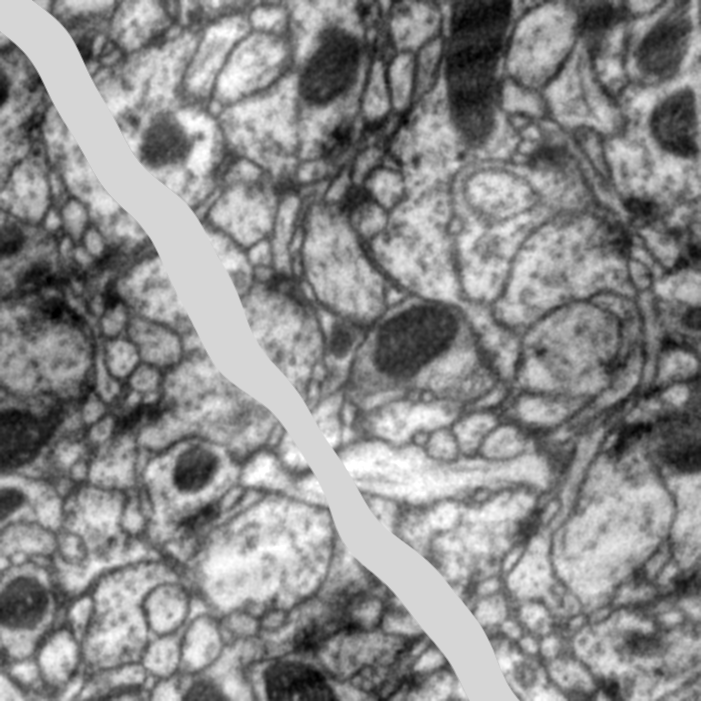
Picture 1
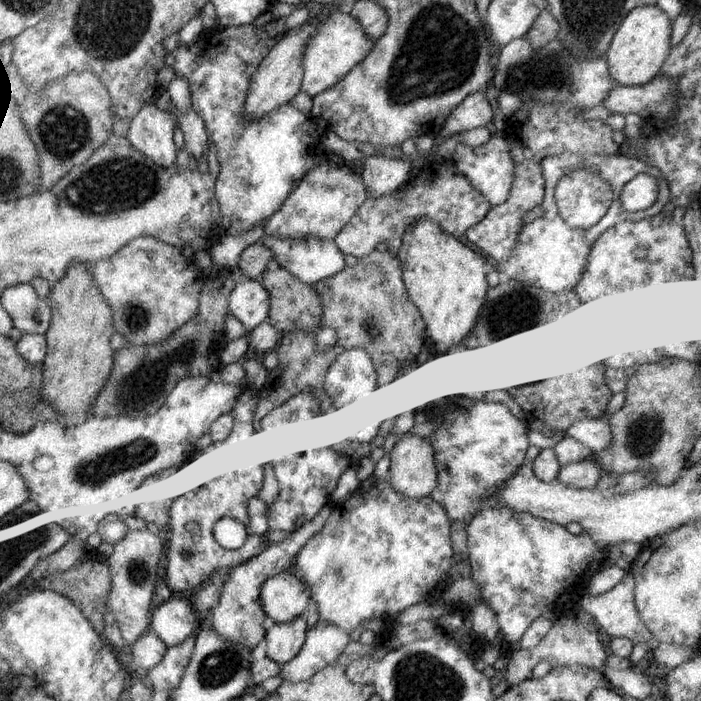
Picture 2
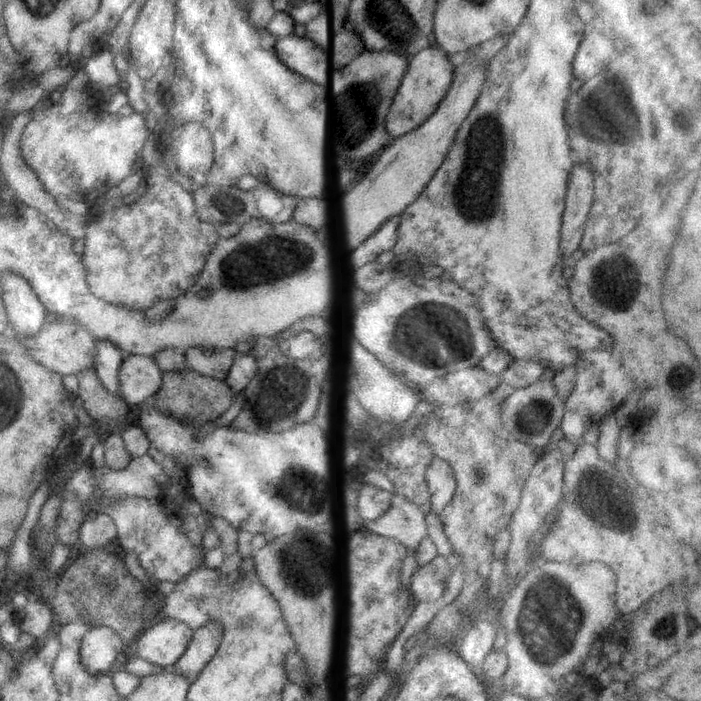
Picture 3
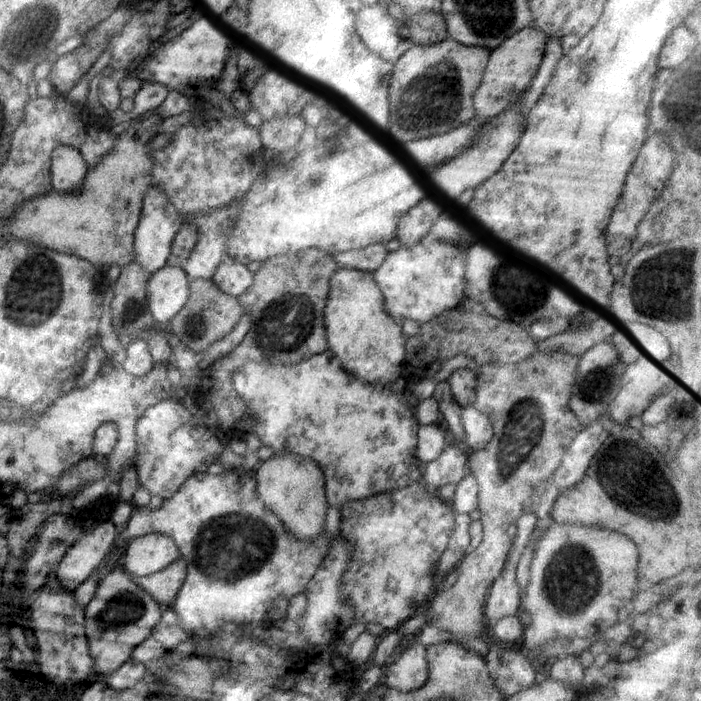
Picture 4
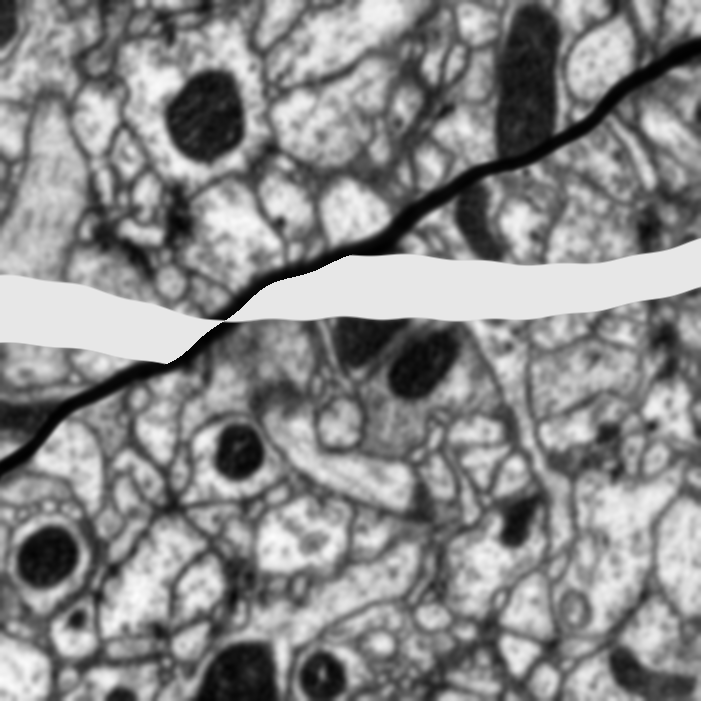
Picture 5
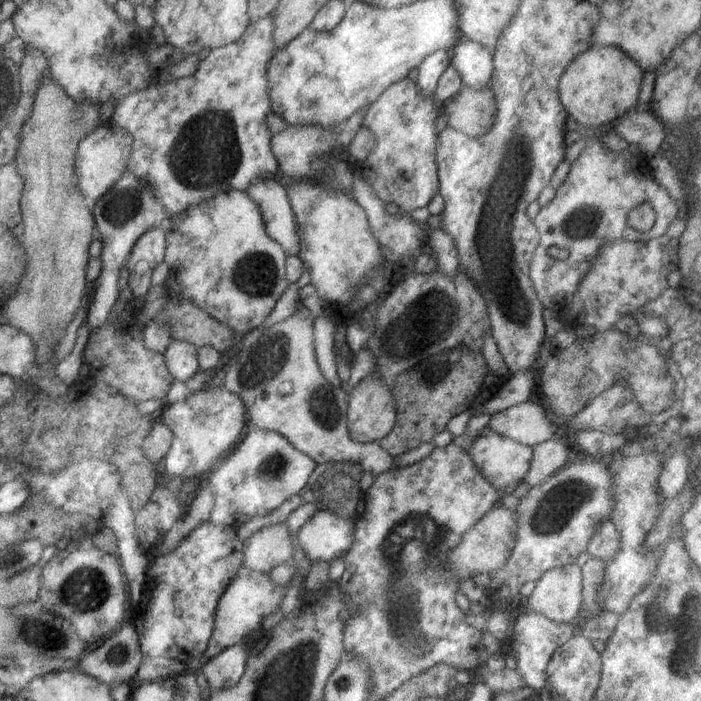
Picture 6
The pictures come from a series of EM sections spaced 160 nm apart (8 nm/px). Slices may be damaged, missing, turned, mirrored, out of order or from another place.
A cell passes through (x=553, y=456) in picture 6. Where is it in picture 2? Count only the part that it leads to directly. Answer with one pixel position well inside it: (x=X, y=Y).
(x=581, y=476)

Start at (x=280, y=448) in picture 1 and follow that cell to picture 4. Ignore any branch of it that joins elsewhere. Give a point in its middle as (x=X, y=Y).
(x=293, y=486)

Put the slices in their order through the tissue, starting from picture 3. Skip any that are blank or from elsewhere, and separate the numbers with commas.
3, 4, 2, 1, 5, 6

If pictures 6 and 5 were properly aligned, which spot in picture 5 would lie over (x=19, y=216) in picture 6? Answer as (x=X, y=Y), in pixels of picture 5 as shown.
(x=20, y=152)

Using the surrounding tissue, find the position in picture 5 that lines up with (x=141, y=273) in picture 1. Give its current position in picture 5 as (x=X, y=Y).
(x=213, y=232)

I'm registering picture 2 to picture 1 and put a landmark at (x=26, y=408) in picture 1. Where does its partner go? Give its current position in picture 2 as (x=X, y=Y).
(x=159, y=357)

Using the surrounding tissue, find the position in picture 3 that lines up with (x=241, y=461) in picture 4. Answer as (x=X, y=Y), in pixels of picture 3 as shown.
(x=251, y=541)

